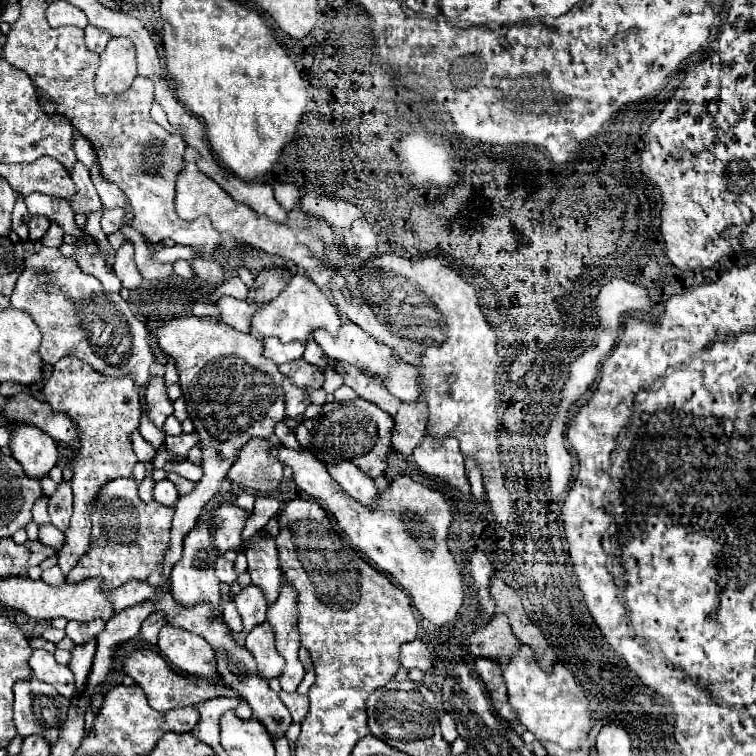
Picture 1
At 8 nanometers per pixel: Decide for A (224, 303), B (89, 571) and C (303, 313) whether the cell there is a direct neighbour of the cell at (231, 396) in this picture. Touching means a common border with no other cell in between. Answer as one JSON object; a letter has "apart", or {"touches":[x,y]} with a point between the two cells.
{"A":{"touches":[230,326]},"B":{"touches":[169,539]},"C":{"touches":[256,335]}}

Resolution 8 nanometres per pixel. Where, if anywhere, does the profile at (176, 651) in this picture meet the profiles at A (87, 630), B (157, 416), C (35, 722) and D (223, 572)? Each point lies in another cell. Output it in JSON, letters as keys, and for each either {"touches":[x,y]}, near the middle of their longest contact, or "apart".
{"A":"apart","B":"apart","C":"apart","D":"apart"}

